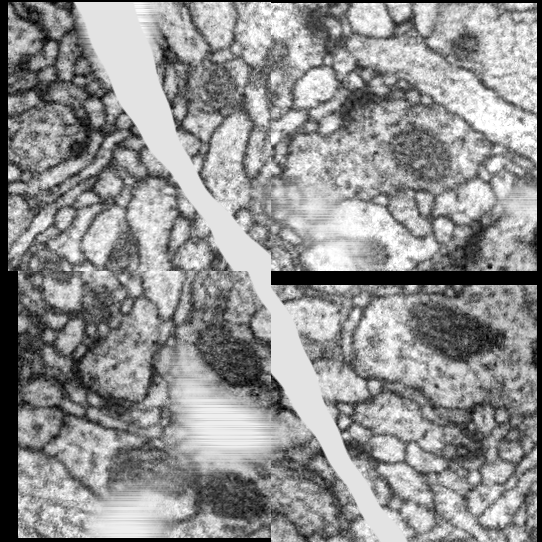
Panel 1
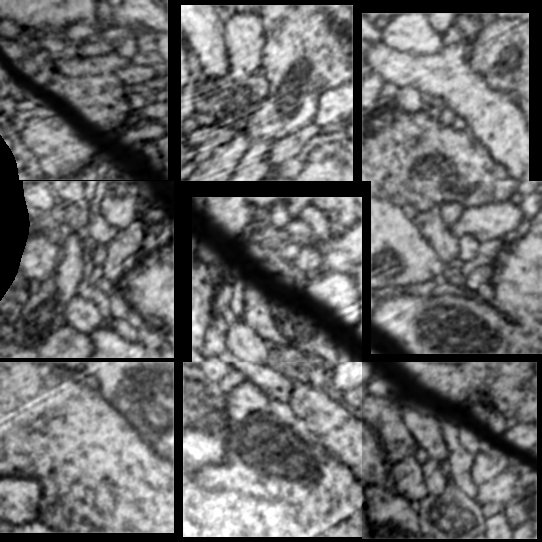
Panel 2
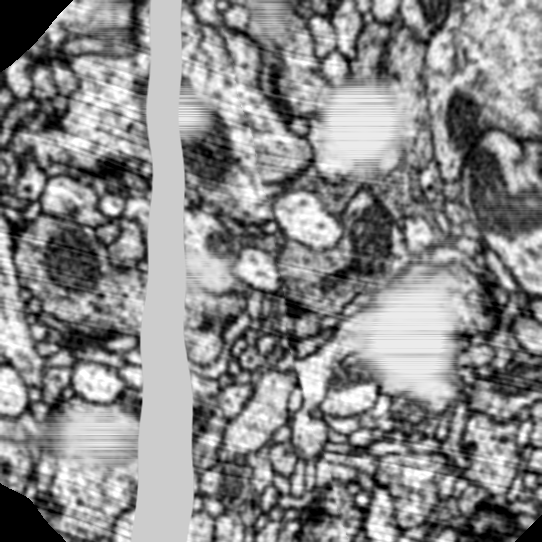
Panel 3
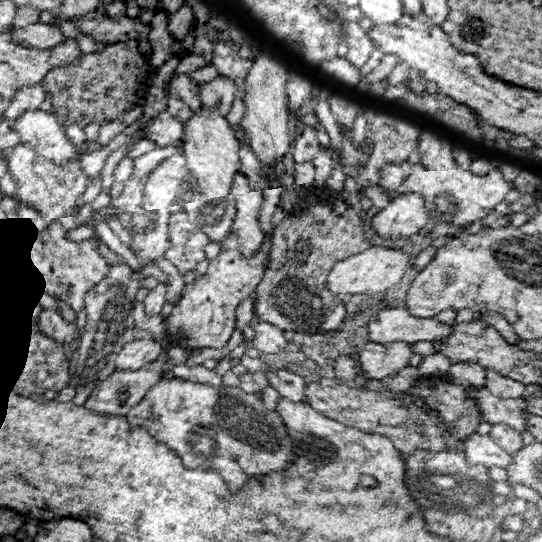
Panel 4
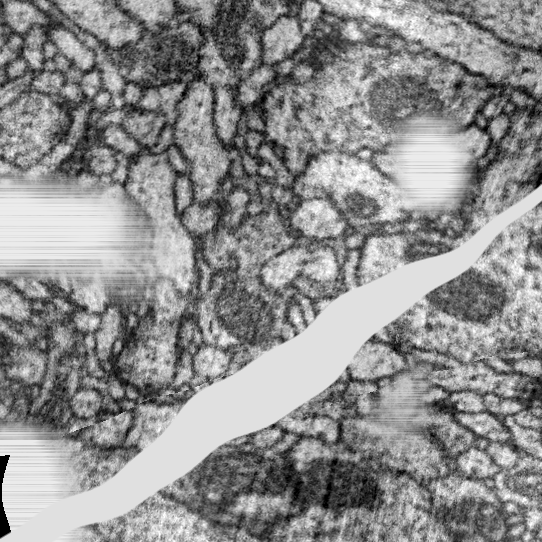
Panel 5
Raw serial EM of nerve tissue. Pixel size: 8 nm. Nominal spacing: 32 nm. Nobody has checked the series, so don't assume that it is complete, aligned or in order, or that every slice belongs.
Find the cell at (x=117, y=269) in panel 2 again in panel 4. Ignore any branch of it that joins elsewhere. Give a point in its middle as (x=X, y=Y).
(x=156, y=299)

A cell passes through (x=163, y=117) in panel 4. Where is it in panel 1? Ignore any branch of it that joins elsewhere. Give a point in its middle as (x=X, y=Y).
(x=108, y=185)

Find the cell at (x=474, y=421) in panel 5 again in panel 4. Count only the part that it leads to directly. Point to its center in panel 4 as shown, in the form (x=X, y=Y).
(x=494, y=410)

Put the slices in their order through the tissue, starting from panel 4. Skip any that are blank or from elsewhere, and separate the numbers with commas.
4, 3, 1, 5, 2

